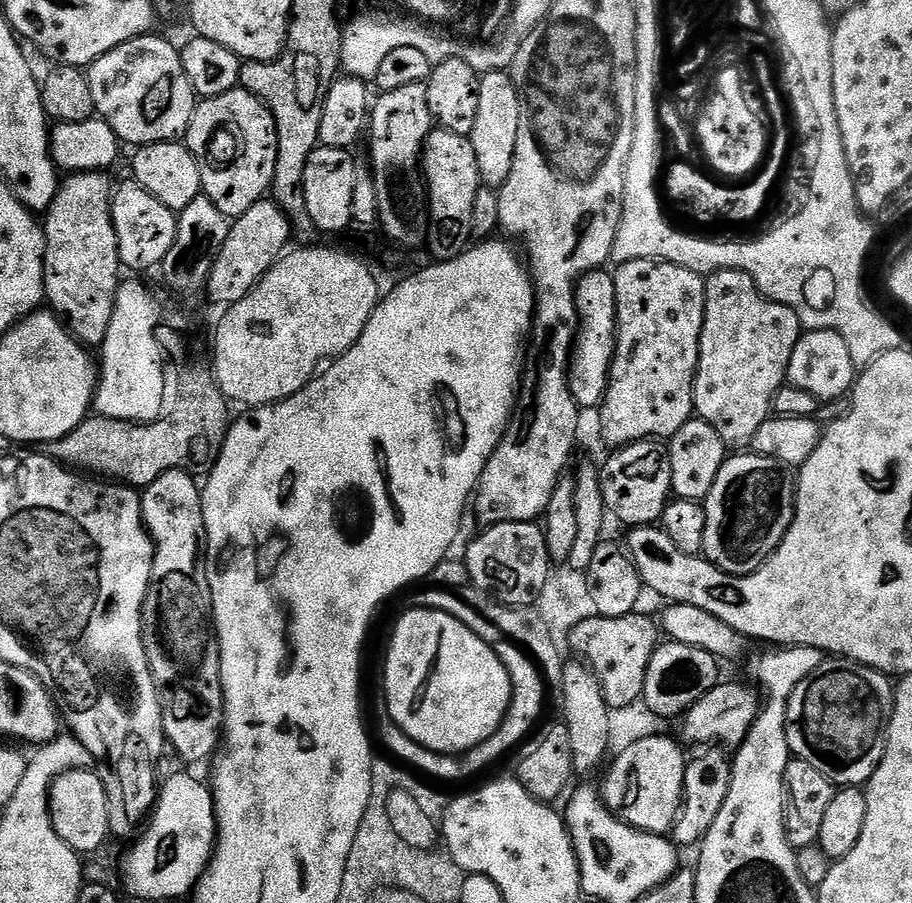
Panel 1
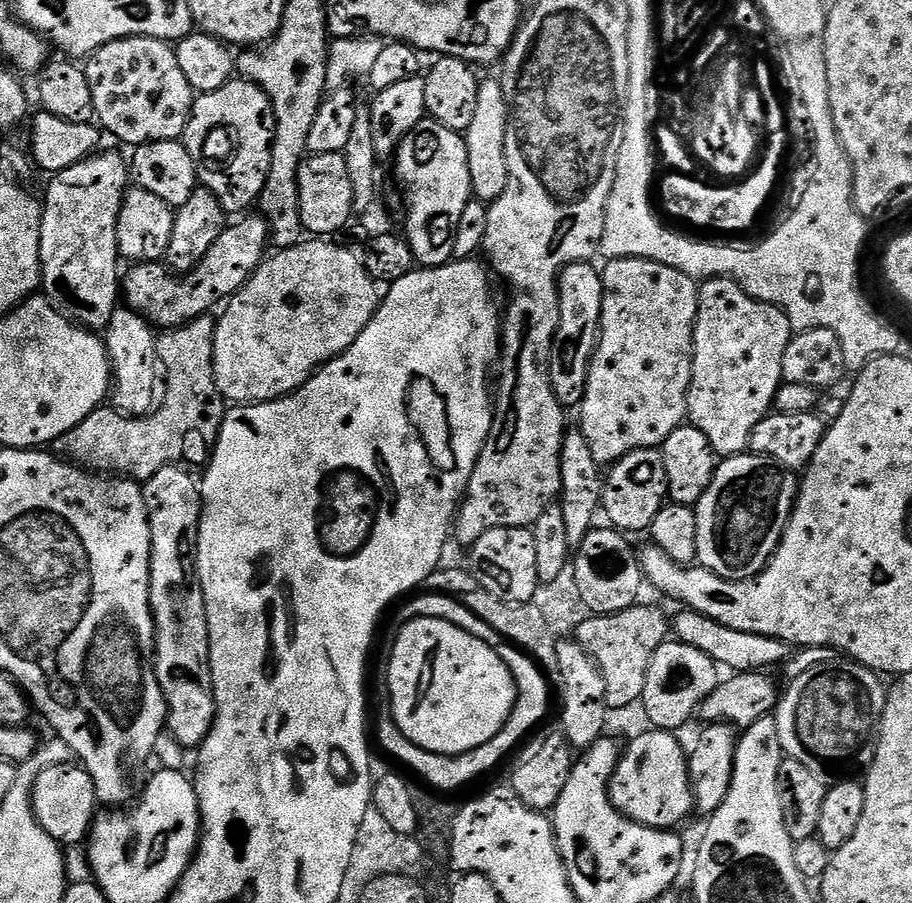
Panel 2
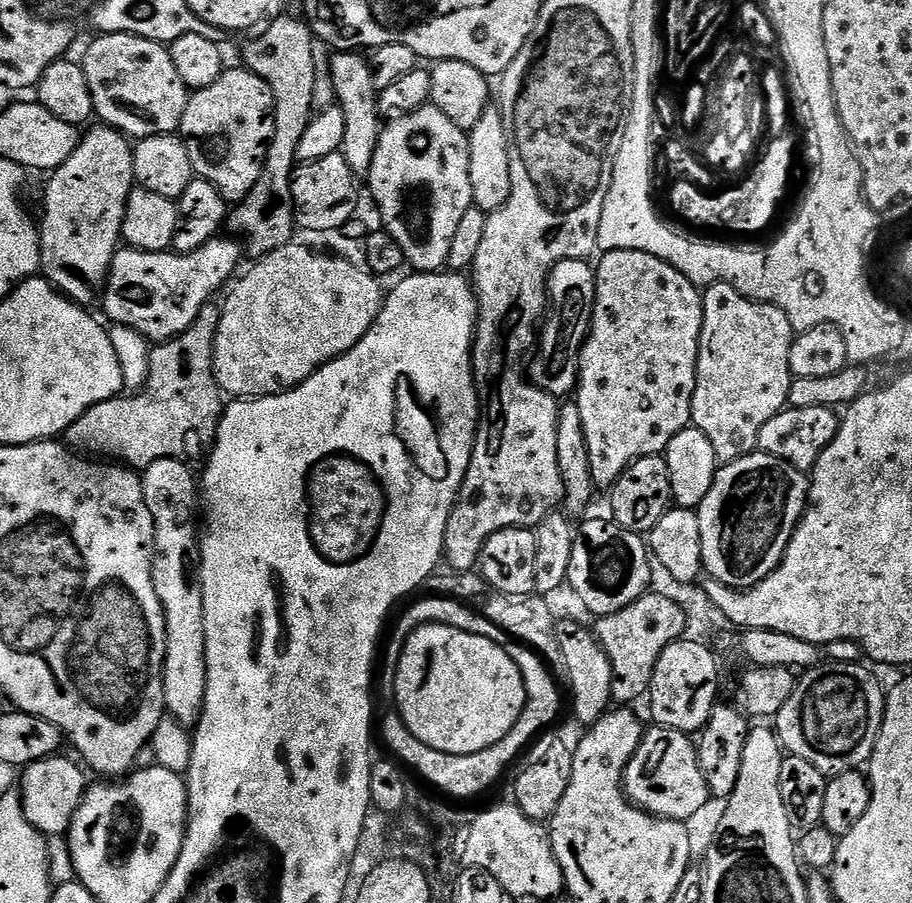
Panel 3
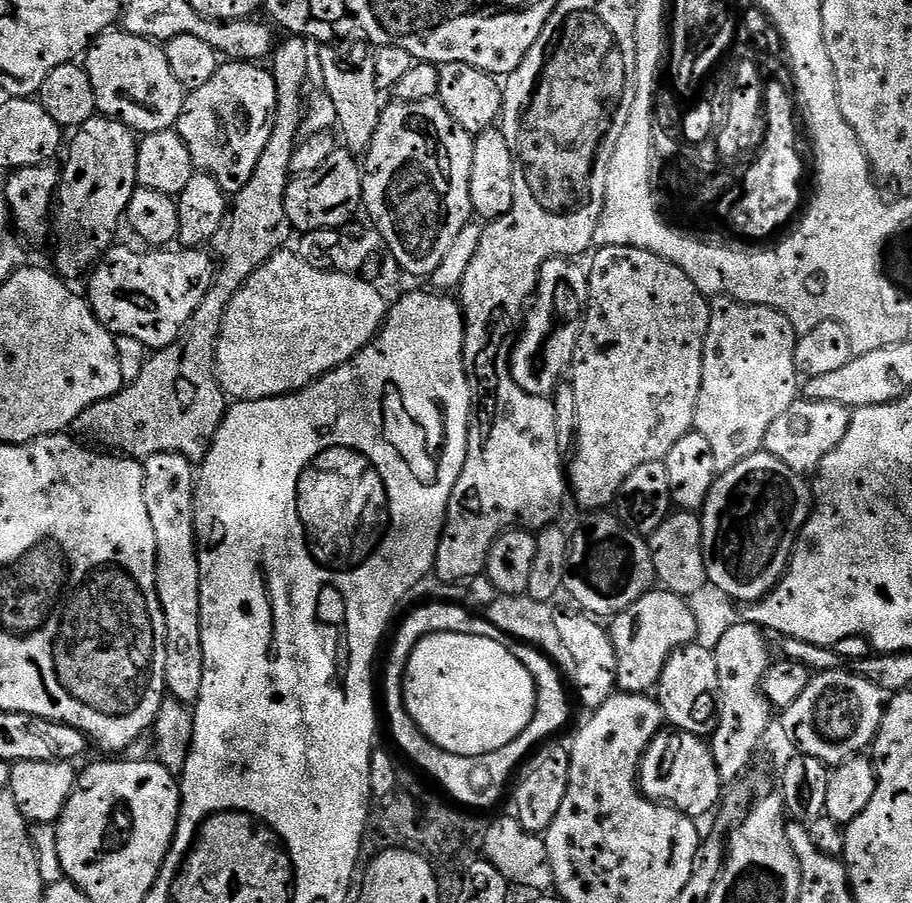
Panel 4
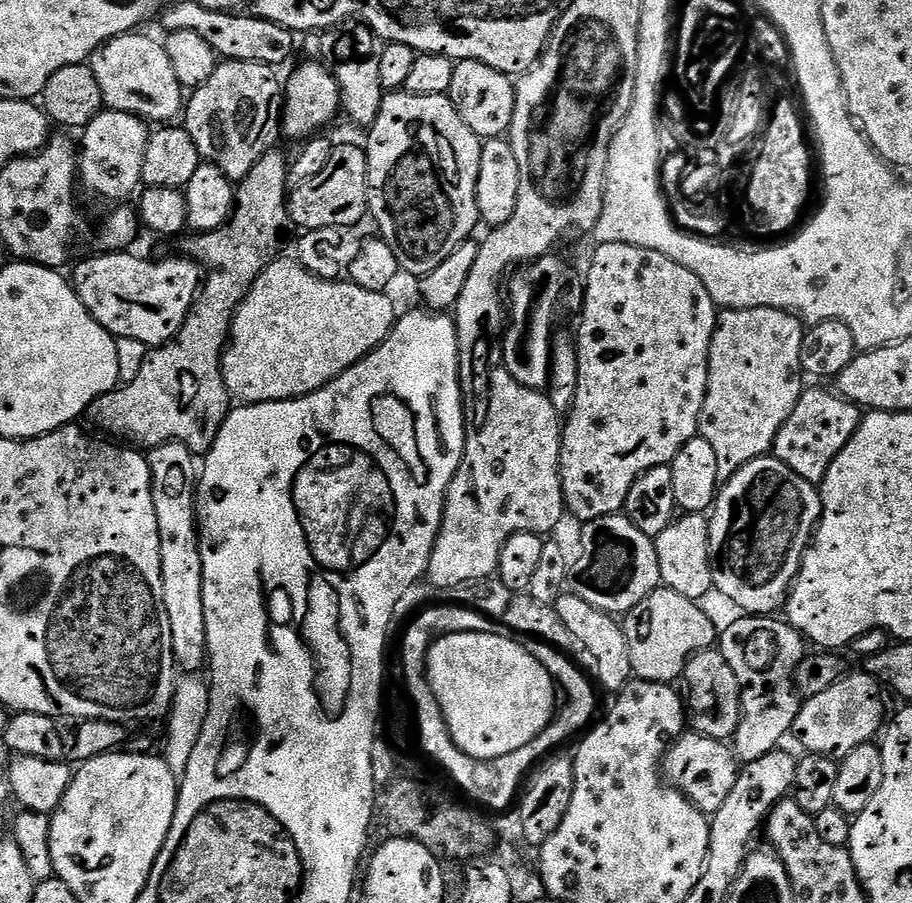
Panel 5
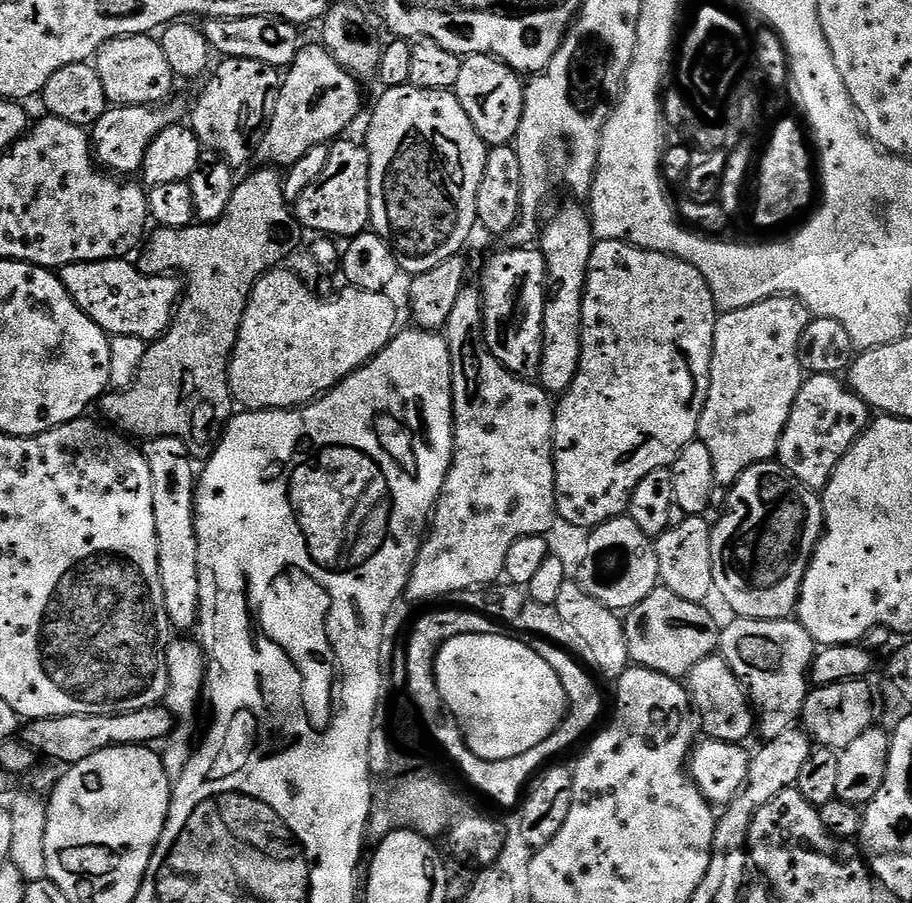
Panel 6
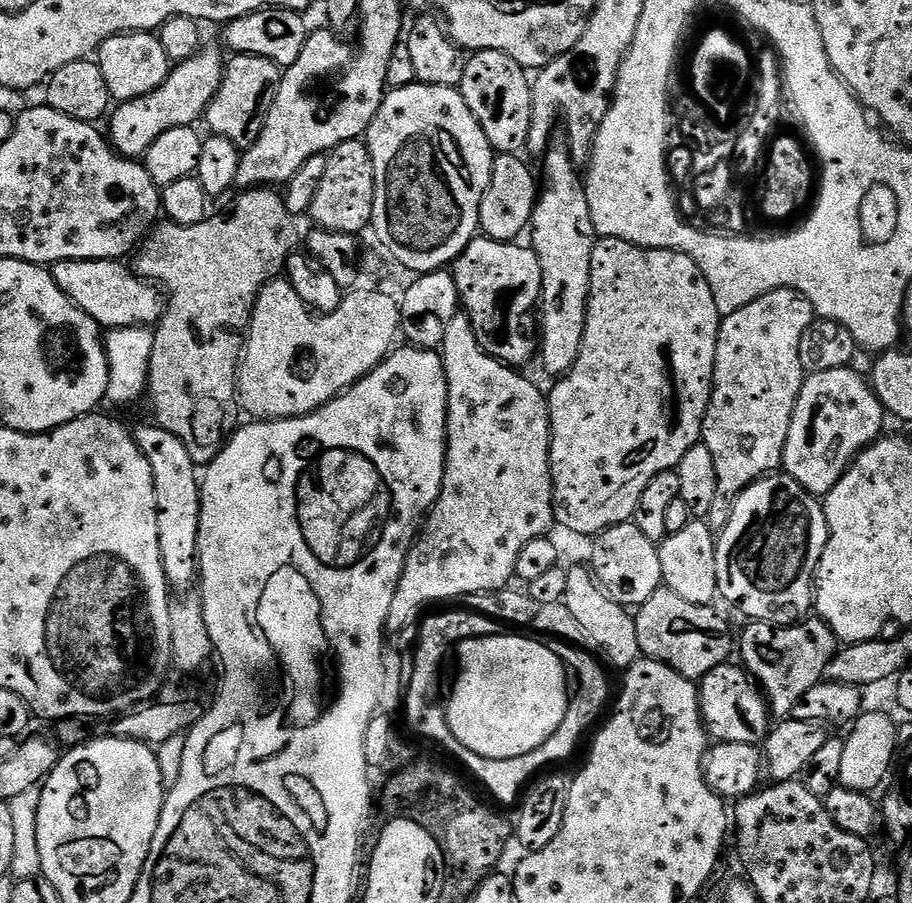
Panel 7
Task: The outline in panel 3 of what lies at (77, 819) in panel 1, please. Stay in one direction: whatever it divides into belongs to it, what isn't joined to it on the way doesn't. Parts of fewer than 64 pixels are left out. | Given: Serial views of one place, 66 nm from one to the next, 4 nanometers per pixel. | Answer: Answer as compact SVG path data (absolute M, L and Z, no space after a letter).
M64 754L47 756L45 760L27 765L19 777L18 791L26 818L39 832L43 832L45 837L65 835L72 824L78 806L84 800L85 769L75 759L73 760L67 760Z

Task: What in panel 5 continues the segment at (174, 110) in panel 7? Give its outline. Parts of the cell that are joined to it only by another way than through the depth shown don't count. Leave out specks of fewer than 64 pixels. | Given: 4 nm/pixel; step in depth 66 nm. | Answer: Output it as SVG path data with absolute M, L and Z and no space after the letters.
M105 110L99 112L89 124L82 129L81 140L78 140L78 184L81 189L93 192L104 200L124 202L127 196L135 197L144 178L144 163L146 162L146 146L150 128L145 121L134 114Z

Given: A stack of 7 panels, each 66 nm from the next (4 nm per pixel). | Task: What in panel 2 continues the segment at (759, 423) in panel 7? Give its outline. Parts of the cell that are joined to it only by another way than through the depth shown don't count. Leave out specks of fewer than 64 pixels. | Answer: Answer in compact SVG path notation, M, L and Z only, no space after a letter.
M718 276L699 285L700 314L696 319L692 385L688 391L688 414L691 427L702 430L712 443L717 457L738 456L749 451L752 431L773 411L780 385L785 383L783 359L786 346L792 341L794 329L781 308L756 300L737 280Z

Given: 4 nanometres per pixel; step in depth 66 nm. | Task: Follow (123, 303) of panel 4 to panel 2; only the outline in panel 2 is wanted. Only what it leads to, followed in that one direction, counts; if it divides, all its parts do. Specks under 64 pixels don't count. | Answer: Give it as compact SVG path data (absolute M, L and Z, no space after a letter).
M248 214L241 220L244 221L233 228L232 225L225 227L218 242L210 246L206 258L202 258L202 262L191 272L177 274L160 262L140 262L129 267L132 269L122 276L123 303L160 330L179 328L181 324L188 324L194 318L211 313L211 308L219 300L227 301L244 287L245 282L264 263L269 251L268 221L259 214Z

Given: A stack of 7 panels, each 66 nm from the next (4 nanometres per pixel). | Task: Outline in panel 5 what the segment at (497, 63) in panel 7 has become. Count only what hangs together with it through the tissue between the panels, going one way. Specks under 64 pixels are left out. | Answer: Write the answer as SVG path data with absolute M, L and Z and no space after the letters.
M462 60L456 64L454 76L450 78L447 97L458 110L462 122L474 130L481 141L495 140L503 137L514 118L514 102L516 101L516 85L513 77L505 72L494 70L494 66L486 66L486 62Z

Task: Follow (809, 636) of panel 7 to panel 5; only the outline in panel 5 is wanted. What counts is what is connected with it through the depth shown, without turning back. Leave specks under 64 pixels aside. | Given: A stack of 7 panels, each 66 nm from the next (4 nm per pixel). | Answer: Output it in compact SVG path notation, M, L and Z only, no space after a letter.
M744 614L728 629L721 631L718 636L718 651L724 655L730 670L734 670L734 678L738 678L740 687L740 725L734 737L734 751L737 761L749 764L762 754L777 751L780 739L792 732L796 715L800 712L802 703L796 685L796 667L804 661L806 655L806 641L791 624L775 615L753 616Z

